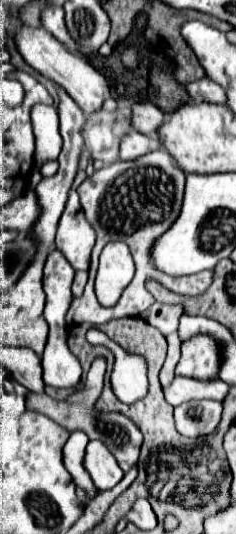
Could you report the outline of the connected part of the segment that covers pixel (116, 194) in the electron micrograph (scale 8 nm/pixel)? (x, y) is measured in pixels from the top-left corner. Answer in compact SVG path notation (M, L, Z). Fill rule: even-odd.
M158 149L134 161L116 161L112 165L106 165L82 181L82 185L78 187L80 205L86 213L88 223L96 231L96 245L91 253L86 289L82 297L76 297L72 301L66 313L68 325L76 325L76 323L102 325L102 323L108 323L110 319L138 317L142 311L146 311L154 303L154 297L146 289L148 279L162 283L172 293L190 295L190 297L202 295L210 287L212 271L202 271L198 275L188 275L188 277L170 277L156 271L150 261L150 249L154 241L164 231L170 229L170 225L176 221L180 213L182 195L184 195L184 179L186 175L174 165L174 159L164 149ZM108 241L124 241L130 247L130 253L136 263L136 275L114 307L102 307L94 295L94 275L97 273L100 251Z

